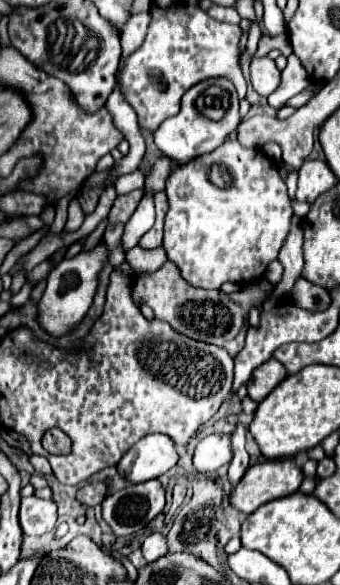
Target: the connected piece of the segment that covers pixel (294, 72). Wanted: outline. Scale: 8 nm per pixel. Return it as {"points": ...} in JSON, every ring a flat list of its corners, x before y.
{"points":[[296,55,288,57,288,65,282,71,282,83,280,87,268,97,268,105,272,109,282,109,290,97,300,93,310,85,310,77,306,75,300,59]]}

